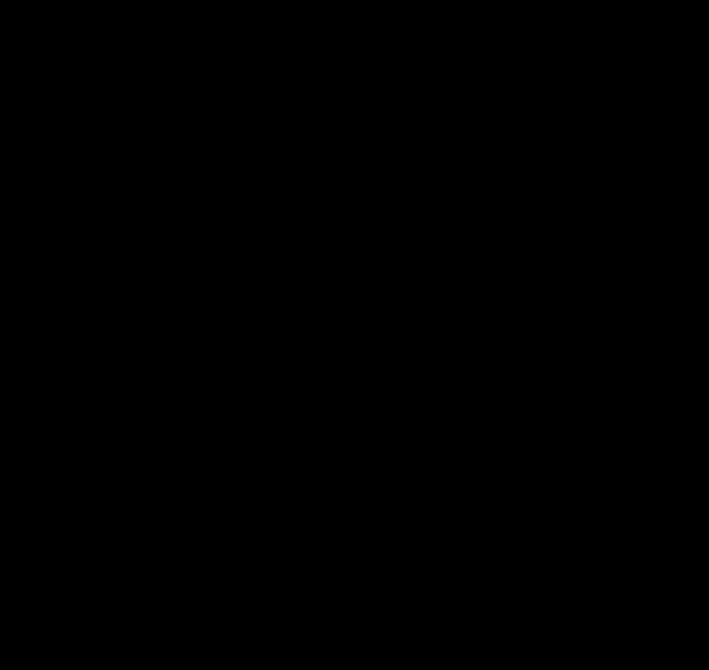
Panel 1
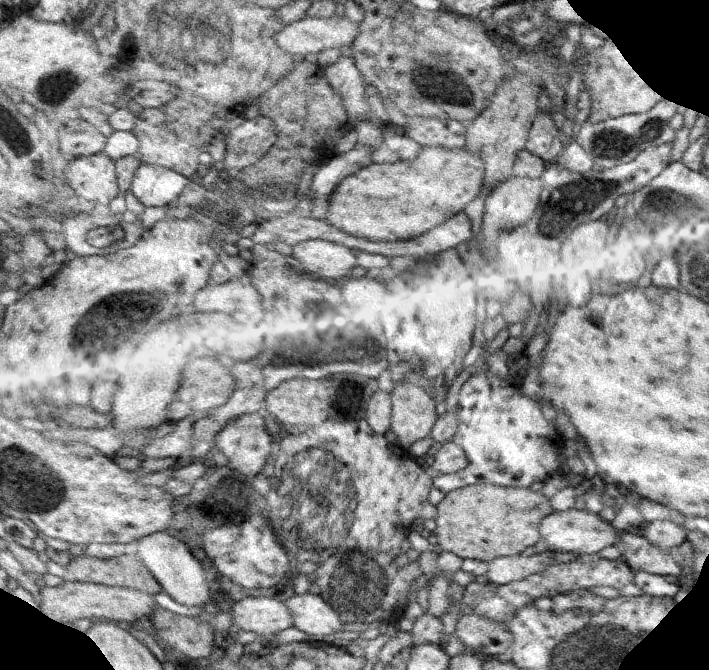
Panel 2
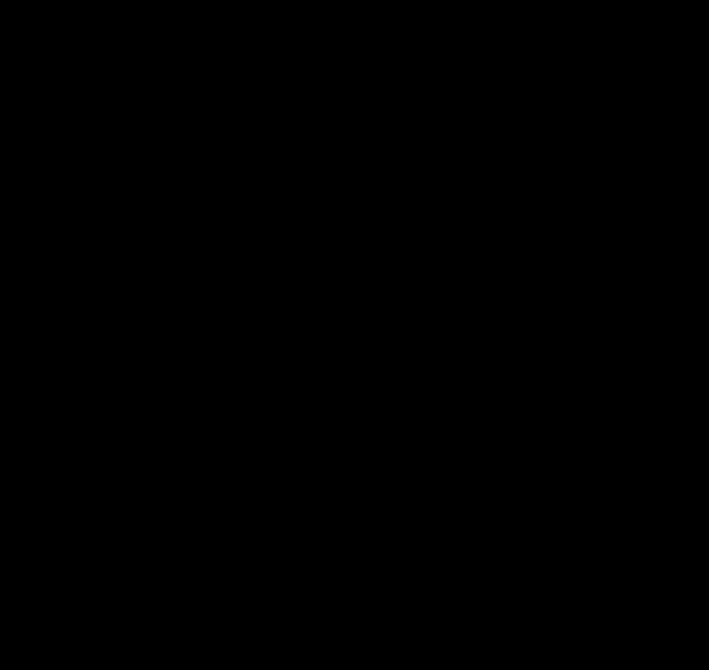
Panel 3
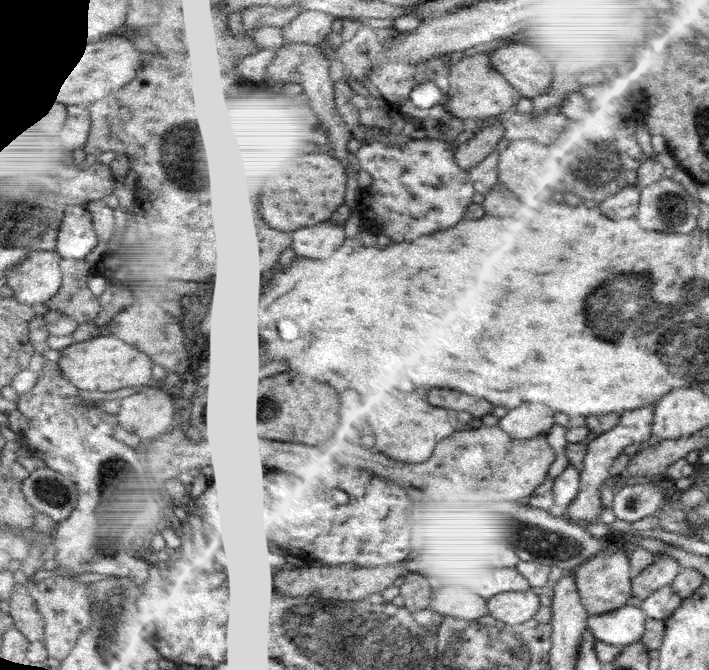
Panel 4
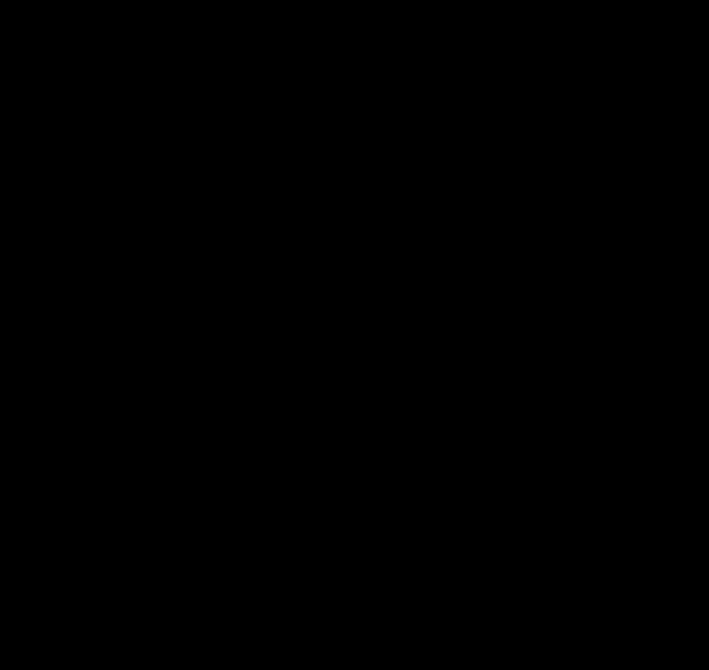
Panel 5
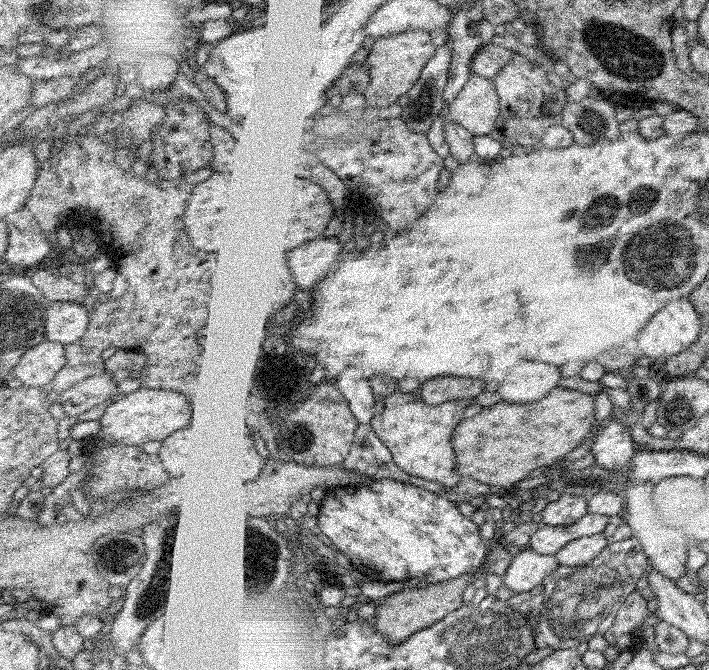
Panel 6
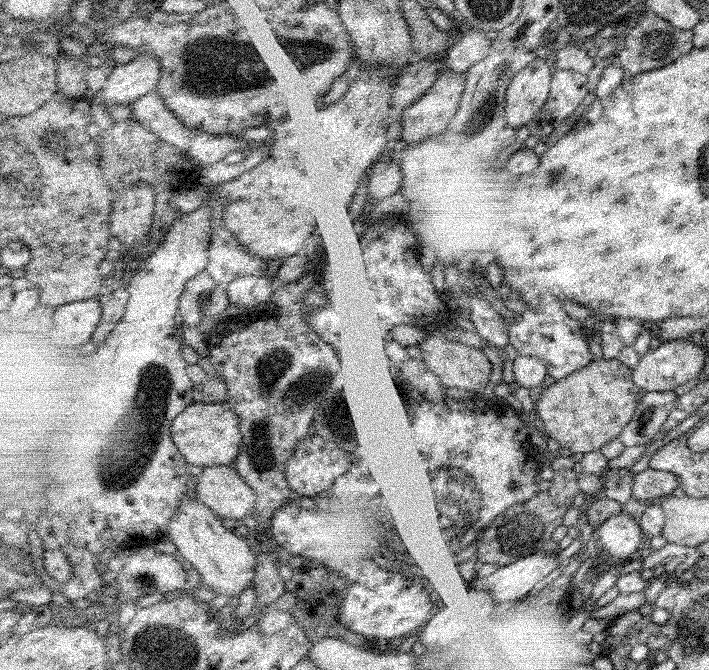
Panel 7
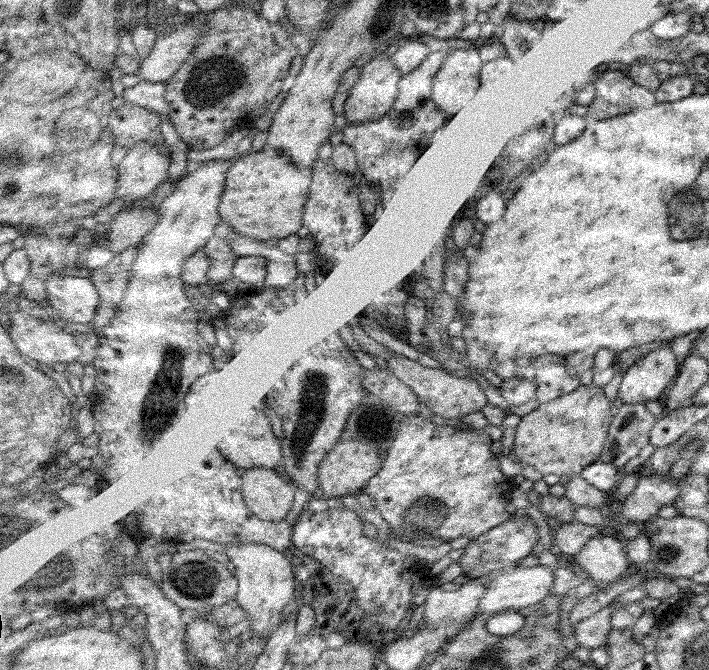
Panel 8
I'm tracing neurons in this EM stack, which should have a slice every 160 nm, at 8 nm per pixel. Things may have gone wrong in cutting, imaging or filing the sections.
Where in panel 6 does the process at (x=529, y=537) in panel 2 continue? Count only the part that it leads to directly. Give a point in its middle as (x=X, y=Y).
(x=496, y=449)

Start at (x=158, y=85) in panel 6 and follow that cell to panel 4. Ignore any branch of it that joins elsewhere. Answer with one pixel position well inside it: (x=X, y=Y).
(x=311, y=28)

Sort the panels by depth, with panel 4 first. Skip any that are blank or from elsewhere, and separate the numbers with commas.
4, 6, 8, 7, 2

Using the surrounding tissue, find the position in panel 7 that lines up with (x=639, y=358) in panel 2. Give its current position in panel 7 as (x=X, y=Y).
(x=626, y=174)

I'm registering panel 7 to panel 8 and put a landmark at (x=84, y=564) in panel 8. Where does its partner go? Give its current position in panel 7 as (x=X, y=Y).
(x=33, y=571)

